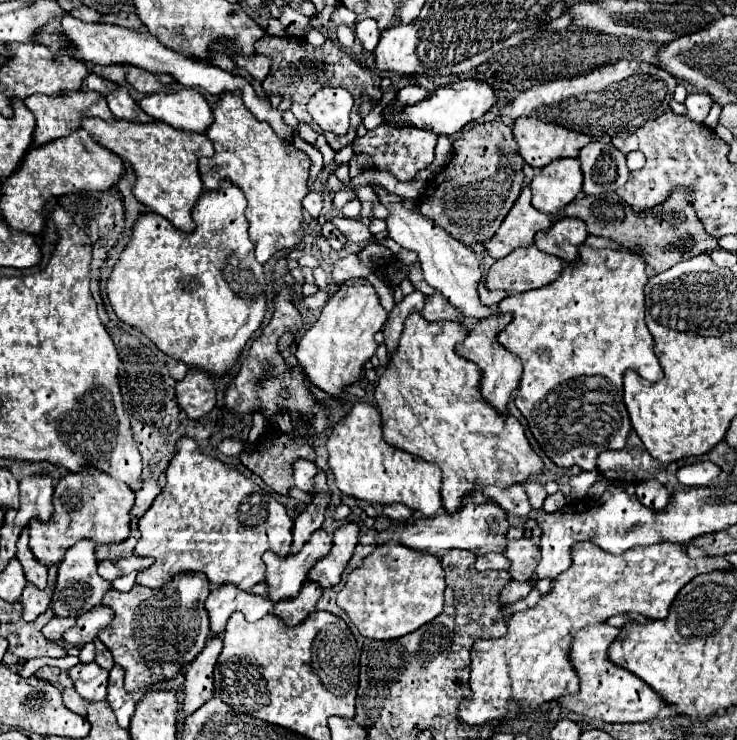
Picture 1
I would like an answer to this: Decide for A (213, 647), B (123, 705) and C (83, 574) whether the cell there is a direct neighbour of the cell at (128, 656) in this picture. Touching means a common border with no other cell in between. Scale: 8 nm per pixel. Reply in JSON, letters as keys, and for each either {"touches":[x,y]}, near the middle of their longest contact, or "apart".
{"A":{"touches":[199,652]},"B":{"touches":[124,677]},"C":{"touches":[105,594]}}

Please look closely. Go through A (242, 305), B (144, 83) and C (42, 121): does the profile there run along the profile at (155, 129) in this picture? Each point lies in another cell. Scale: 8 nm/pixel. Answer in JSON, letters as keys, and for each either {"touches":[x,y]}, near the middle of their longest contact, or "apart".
{"A":{"touches":[172,223]},"B":"apart","C":{"touches":[95,116]}}

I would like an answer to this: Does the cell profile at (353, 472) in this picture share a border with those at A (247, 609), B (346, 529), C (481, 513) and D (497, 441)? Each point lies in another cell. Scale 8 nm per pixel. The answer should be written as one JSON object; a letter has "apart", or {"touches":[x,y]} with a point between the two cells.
{"A":"apart","B":"apart","C":{"touches":[430,515]},"D":{"touches":[413,455]}}

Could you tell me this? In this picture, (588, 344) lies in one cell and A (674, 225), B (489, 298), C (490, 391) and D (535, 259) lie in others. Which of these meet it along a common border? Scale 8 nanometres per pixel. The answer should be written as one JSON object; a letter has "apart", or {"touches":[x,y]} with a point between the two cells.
{"A":{"touches":[639,251]},"B":{"touches":[499,302]},"C":{"touches":[509,348]},"D":{"touches":[541,286]}}

